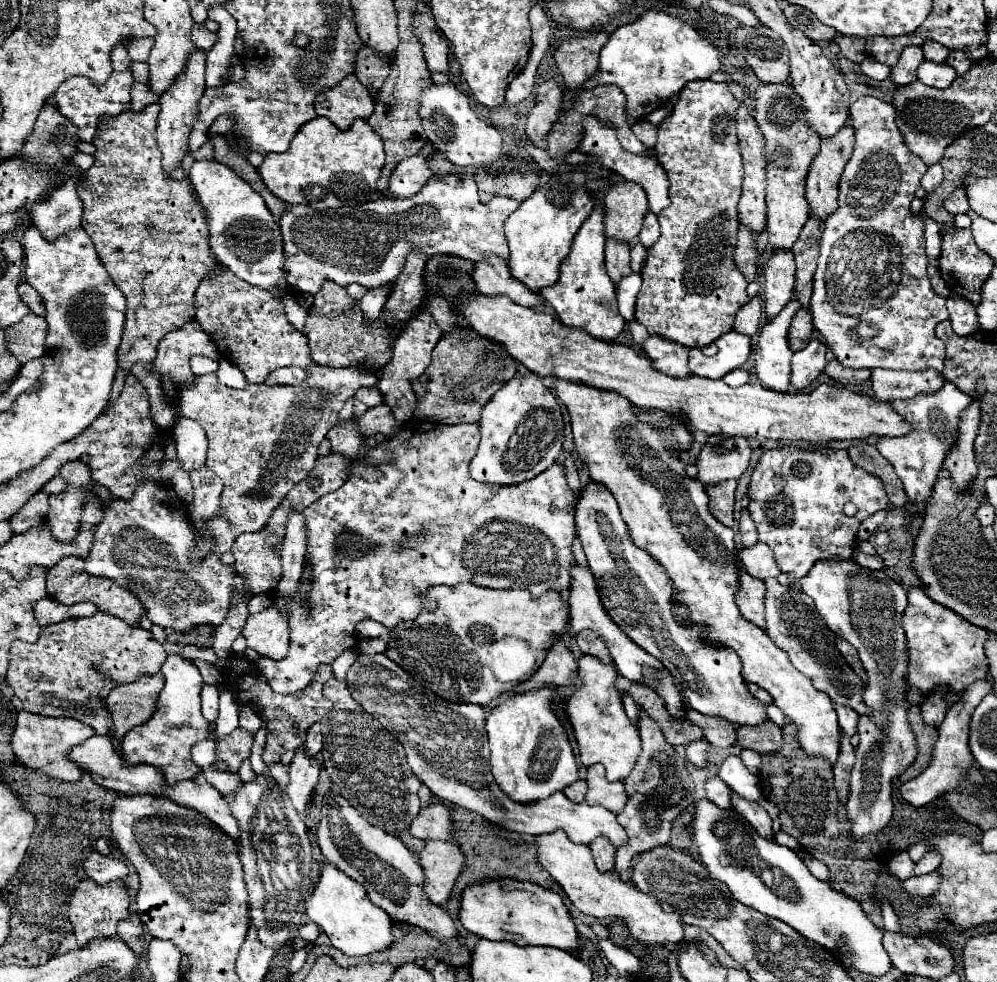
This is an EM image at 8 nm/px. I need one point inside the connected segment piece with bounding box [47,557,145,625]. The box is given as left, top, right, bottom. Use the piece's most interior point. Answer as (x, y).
(68, 582)

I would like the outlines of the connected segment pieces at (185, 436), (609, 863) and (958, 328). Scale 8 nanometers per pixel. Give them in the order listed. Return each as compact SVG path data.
M181 417L177 421L177 457L181 461L181 467L189 473L195 467L205 465L205 453L207 453L207 435L199 427L199 423Z
M601 835L599 839L593 839L593 843L589 847L591 847L591 853L595 857L595 865L599 871L613 869L615 847L613 847L613 843L609 843L609 839L603 839L603 835Z
M951 295L951 297L947 297L947 309L949 309L949 319L951 319L951 325L953 325L953 331L957 335L967 337L967 335L981 329L975 305L969 299Z

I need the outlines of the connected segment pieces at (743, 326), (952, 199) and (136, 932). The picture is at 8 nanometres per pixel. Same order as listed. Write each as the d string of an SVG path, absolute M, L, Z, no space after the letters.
M757 295L737 311L733 329L753 337L759 331L759 323L761 323L761 297Z
M957 187L957 189L943 201L943 207L945 207L949 213L953 213L953 215L957 215L957 213L967 213L969 203L967 203L965 191L963 191L961 187Z
M133 913L125 921L119 921L119 925L117 925L117 937L123 939L131 947L131 951L135 951L137 957L143 955L143 945L145 945L145 939L143 939L143 923L139 921L139 915L137 913Z

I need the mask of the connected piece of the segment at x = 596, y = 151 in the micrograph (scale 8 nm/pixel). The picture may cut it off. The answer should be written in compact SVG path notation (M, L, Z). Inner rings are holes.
M585 117L583 119L583 129L585 129L585 137L583 141L579 143L579 151L583 153L589 153L589 155L595 155L607 169L619 173L621 177L625 177L627 181L635 181L635 183L641 183L645 193L647 193L647 199L649 199L649 207L655 215L659 215L665 207L669 207L669 179L667 179L667 173L663 171L661 163L655 159L655 157L647 157L647 155L633 155L633 153L627 153L619 141L617 141L617 133L613 129L613 125L605 125L603 121L595 119L595 117Z

